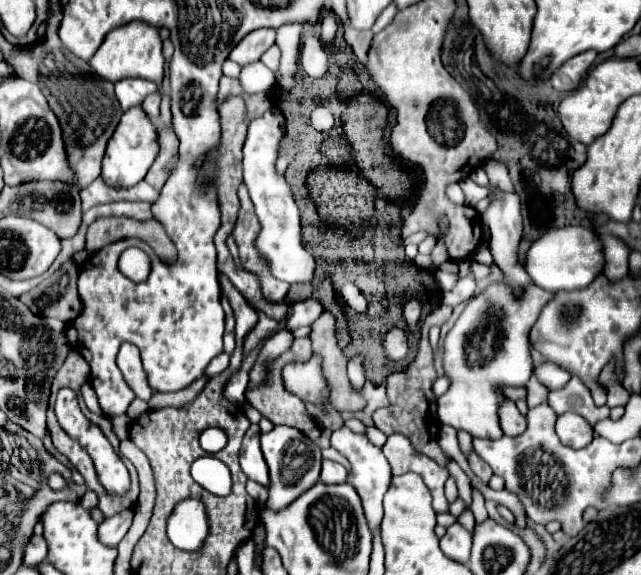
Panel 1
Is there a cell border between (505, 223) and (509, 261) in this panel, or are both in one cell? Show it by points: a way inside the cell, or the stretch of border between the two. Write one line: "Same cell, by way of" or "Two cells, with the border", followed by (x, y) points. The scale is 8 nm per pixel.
Same cell, by way of (504, 242)

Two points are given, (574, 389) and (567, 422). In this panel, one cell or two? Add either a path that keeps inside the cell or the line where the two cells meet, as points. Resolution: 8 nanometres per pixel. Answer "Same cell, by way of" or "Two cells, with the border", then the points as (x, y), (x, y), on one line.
Two cells, with the border (558, 415), (562, 415), (565, 412), (578, 413), (594, 428)

